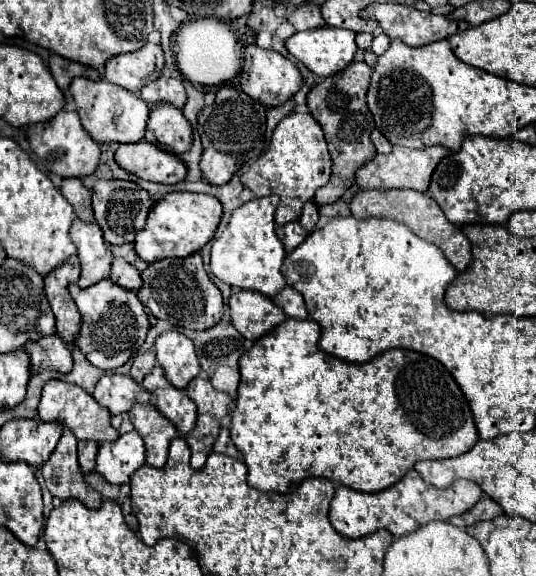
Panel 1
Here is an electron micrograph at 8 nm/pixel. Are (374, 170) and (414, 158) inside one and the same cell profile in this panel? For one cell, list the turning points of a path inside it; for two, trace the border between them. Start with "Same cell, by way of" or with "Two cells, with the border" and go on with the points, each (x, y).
Same cell, by way of (397, 176)

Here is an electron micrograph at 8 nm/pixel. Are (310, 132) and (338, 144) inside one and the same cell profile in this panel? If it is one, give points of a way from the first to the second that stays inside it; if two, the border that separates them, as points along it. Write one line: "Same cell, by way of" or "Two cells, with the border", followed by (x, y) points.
Two cells, with the border (310, 112), (315, 121), (322, 127), (332, 159), (331, 178), (326, 185), (317, 189), (311, 201)

